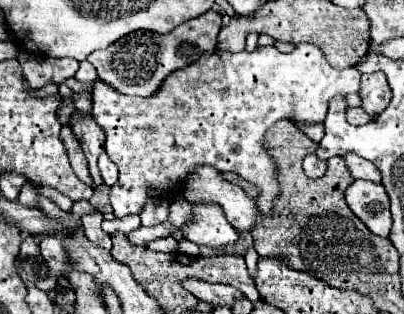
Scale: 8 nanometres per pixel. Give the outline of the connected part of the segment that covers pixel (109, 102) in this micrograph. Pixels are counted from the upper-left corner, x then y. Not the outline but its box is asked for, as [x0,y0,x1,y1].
[92,43,360,217]

